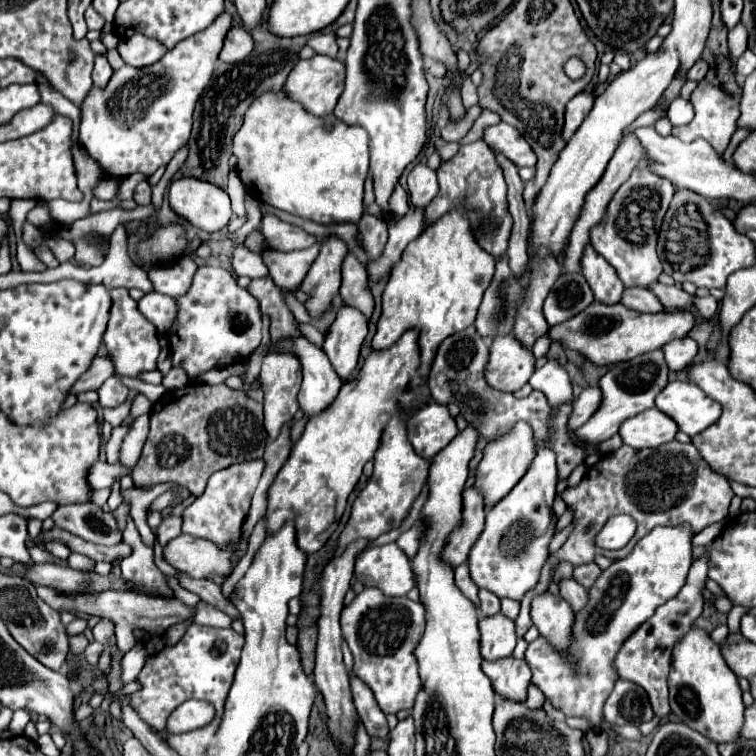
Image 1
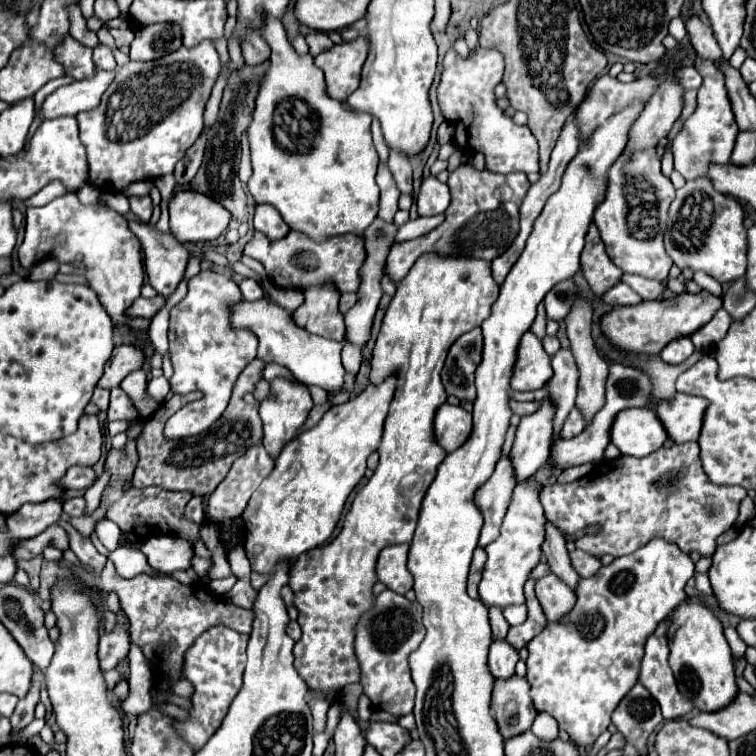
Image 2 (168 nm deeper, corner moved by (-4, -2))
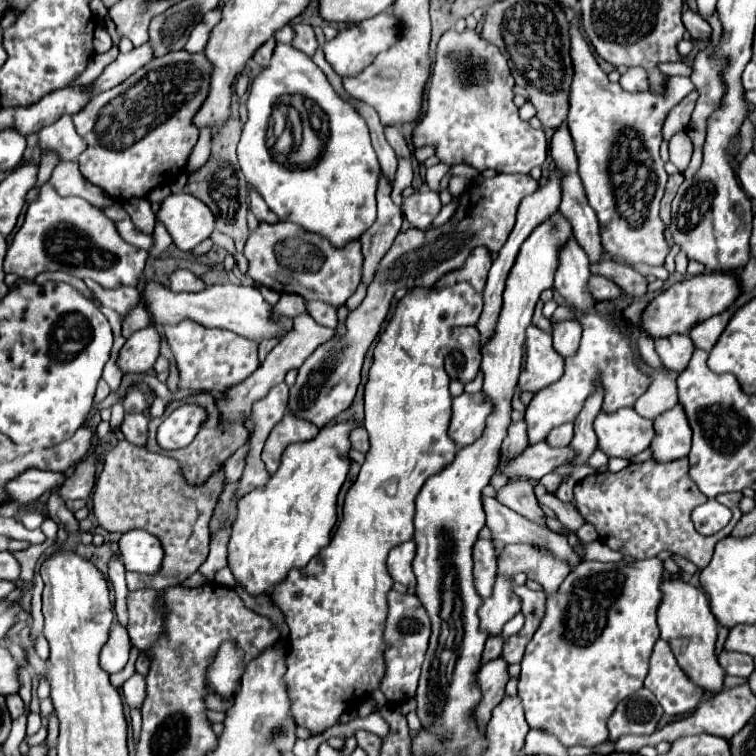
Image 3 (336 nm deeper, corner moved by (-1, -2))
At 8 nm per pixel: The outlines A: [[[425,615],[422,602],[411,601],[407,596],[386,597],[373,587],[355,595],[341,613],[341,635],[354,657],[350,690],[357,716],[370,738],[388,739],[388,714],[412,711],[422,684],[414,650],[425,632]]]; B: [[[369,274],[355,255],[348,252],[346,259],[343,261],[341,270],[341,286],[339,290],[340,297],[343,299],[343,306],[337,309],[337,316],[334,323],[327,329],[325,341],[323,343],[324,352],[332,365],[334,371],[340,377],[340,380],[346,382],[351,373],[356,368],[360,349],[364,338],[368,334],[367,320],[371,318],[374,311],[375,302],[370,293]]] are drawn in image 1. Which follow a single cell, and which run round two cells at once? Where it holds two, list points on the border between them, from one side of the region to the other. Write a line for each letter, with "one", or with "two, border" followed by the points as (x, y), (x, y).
A: two, border (353, 671), (369, 688), (378, 707), (386, 716)
B: two, border (343, 306), (349, 305), (355, 308), (366, 320)

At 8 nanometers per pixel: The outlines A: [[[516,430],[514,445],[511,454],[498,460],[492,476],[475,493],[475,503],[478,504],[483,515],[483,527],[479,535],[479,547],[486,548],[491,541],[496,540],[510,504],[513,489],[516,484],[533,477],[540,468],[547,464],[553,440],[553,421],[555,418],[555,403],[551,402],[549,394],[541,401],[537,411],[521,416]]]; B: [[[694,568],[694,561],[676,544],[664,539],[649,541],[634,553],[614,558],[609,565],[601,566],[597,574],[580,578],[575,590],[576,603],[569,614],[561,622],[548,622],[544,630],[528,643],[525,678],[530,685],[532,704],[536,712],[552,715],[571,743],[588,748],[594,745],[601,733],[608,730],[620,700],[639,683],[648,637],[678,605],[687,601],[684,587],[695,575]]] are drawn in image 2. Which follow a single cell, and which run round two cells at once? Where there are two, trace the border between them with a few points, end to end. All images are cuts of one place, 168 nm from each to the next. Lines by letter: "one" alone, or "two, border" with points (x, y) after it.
A: two, border (511, 454), (510, 466), (518, 482)
B: one

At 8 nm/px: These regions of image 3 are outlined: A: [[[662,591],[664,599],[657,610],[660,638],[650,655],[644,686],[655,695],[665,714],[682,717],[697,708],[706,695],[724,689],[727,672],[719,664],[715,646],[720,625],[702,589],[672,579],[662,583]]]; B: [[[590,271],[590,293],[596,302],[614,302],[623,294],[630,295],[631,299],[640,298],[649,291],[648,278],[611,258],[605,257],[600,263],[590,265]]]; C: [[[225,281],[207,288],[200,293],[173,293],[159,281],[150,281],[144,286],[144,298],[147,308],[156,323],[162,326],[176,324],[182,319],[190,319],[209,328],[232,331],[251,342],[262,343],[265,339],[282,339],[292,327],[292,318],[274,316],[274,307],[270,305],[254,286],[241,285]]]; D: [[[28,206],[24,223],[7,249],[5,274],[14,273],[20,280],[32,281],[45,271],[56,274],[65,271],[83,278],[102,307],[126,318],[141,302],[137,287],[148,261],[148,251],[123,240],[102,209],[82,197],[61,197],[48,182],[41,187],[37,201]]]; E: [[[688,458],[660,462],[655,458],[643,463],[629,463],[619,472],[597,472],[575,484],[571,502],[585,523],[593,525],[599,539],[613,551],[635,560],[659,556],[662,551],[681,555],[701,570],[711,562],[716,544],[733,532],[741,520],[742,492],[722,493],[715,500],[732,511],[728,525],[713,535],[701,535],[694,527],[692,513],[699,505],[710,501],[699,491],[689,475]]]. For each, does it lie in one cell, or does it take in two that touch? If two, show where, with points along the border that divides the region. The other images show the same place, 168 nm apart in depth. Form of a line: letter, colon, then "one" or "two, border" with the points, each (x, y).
A: two, border (660, 638), (667, 643), (683, 673), (705, 695)
B: two, border (592, 275), (601, 274), (606, 276), (617, 284), (624, 293)
C: one
D: two, border (83, 278), (91, 278), (107, 289), (128, 285), (136, 288)
E: one

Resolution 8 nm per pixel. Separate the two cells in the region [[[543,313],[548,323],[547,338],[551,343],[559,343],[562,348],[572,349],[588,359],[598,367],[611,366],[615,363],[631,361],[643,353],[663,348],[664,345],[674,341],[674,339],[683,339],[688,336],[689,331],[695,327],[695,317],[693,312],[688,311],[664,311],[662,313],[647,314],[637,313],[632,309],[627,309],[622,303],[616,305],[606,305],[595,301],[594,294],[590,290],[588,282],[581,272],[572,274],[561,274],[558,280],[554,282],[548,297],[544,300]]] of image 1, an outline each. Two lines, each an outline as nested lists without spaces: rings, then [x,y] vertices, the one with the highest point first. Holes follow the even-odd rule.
[[[581,272],[561,274],[544,300],[544,318],[549,327],[564,323],[594,304],[594,300],[594,294]]]
[[[594,300],[584,311],[574,315],[569,321],[548,328],[547,338],[551,343],[559,343],[562,348],[572,349],[598,367],[631,361],[643,353],[663,348],[664,345],[683,339],[695,327],[693,312],[664,311],[662,313],[637,313],[627,309],[622,303],[606,305]]]

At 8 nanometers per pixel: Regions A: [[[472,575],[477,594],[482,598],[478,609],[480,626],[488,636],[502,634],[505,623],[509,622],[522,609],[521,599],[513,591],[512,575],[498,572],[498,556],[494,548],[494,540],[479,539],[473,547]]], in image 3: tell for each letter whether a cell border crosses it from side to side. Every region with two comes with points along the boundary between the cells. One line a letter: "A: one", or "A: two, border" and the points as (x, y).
A: two, border (498, 572), (494, 576), (490, 594), (482, 598)

